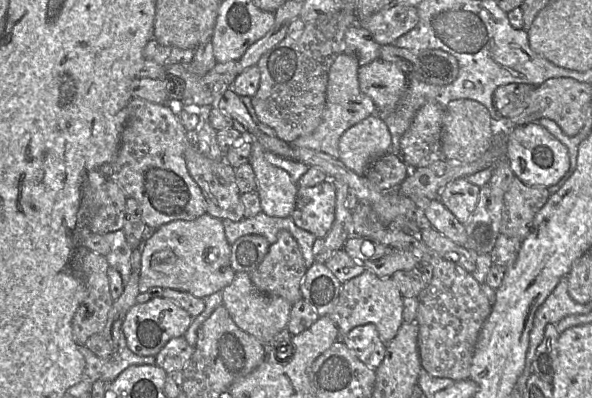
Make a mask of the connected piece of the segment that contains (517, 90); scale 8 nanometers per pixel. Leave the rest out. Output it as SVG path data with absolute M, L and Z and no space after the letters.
M524 83L501 85L493 93L493 105L501 116L511 117L527 106L535 87Z

